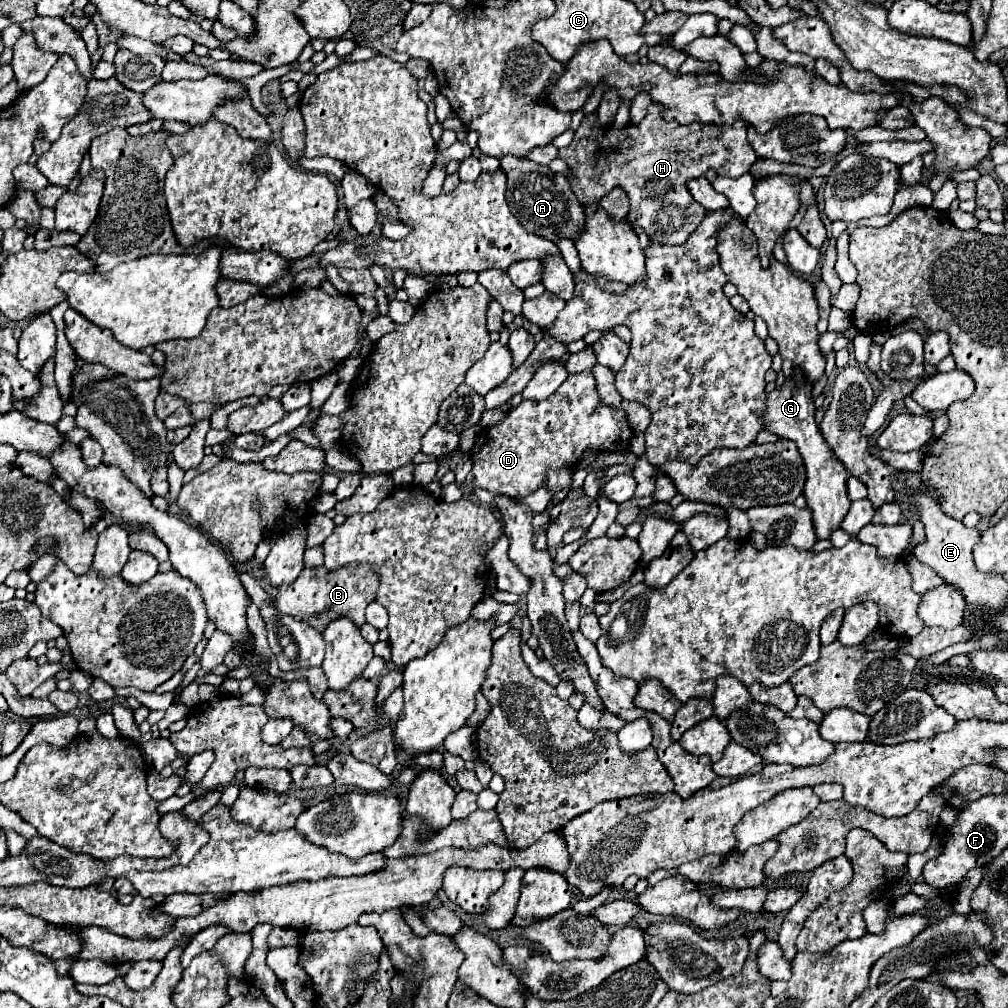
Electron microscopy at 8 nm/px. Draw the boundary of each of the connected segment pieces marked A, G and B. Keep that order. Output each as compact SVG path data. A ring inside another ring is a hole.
M503 156L499 162L501 162L501 170L507 174L507 204L509 204L509 210L529 232L533 232L537 236L545 236L549 240L555 240L557 236L565 236L565 238L575 240L579 236L579 232L585 224L585 210L583 210L581 202L577 200L577 196L573 194L569 180L563 174L553 172L549 166L541 166L541 164L535 164L531 160L521 160L517 156Z
M801 376L789 378L781 388L767 394L767 412L765 412L765 428L785 440L793 440L799 446L807 468L807 482L805 482L805 498L807 506L813 510L813 522L817 538L829 538L831 530L839 528L841 520L845 518L851 500L847 496L847 476L849 472L845 466L833 456L833 450L821 436L819 426L815 424L815 404L813 404L813 384L805 384Z
M351 564L333 572L325 568L303 568L301 576L297 576L293 584L285 584L285 588L279 588L277 608L281 610L281 614L305 620L319 632L323 632L325 626L339 616L347 616L361 628L365 624L365 608L375 602L375 596L377 572L373 572L373 568L365 568L365 564L361 564L361 568L353 568Z

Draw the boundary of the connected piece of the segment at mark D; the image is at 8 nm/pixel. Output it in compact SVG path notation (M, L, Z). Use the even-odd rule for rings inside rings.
M593 372L569 374L561 388L547 400L523 400L501 422L485 430L481 428L471 450L473 470L467 476L467 486L523 498L545 486L545 474L549 470L571 468L593 452L627 452L631 436L633 430L625 410L601 402Z

